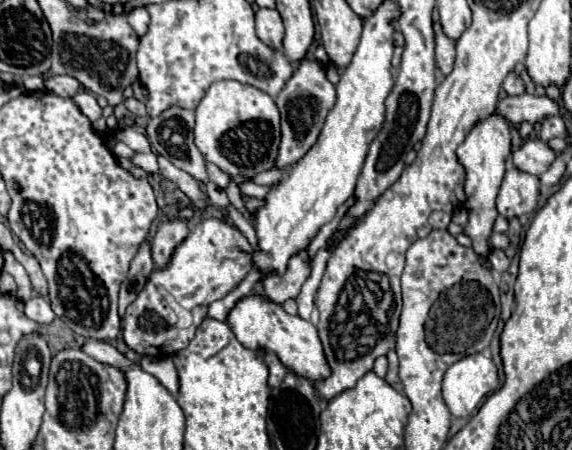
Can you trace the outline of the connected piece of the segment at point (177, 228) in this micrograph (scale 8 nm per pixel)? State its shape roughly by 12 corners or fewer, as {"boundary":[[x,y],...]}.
{"boundary":[[169,218],[159,224],[151,244],[153,262],[163,268],[187,238],[187,222]]}

